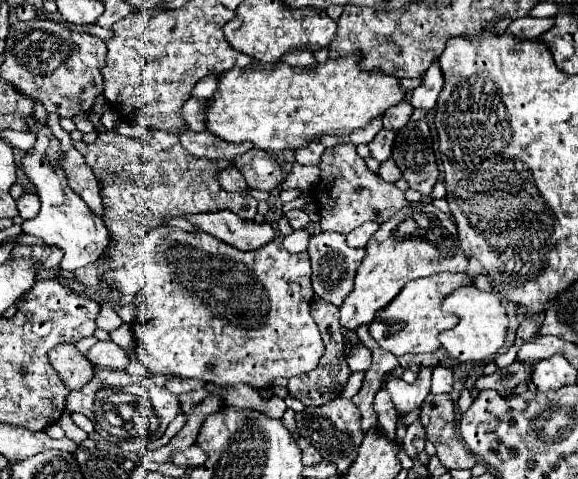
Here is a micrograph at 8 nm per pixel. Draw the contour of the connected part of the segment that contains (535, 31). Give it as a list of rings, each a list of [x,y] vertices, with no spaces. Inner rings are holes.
[[[527,16],[527,18],[517,18],[509,28],[507,32],[517,36],[517,38],[527,38],[527,40],[537,40],[537,36],[543,32],[547,32],[547,28],[553,26],[553,18],[533,18],[533,16]]]

